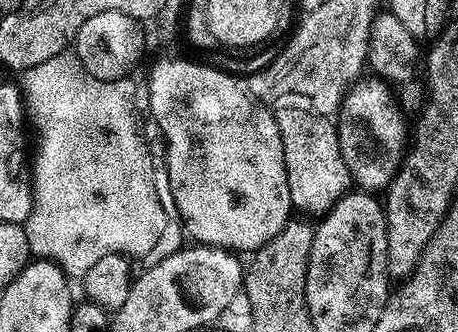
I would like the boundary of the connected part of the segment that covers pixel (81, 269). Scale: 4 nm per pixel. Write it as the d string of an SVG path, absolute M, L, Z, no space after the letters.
M73 51L60 53L51 59L47 59L47 63L39 63L35 67L24 70L20 77L19 88L23 98L23 109L32 128L33 125L37 128L37 154L34 157L32 154L31 157L33 206L29 212L29 218L23 222L30 254L37 259L53 261L56 265L61 266L70 278L77 277L77 279L84 278L88 269L95 267L95 263L99 263L99 259L103 259L103 255L111 255L112 253L145 254L154 246L159 235L162 234L167 218L163 211L163 203L159 203L159 195L155 195L155 183L151 183L155 158L149 154L149 145L145 142L140 127L137 126L137 109L133 106L133 96L136 95L137 89L132 85L132 80L100 81L95 79L82 67L80 59Z

